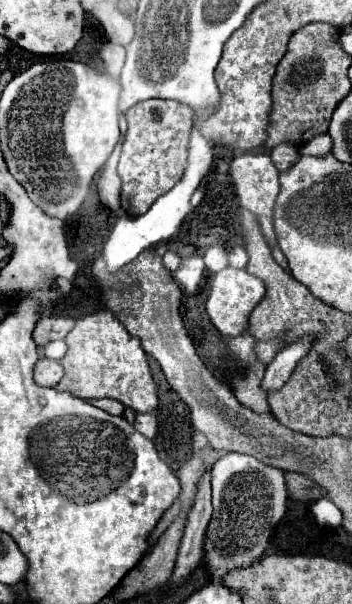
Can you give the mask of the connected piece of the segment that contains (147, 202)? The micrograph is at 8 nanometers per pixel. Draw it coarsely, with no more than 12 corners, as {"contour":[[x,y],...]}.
{"contour":[[190,106],[128,112],[118,176],[140,216],[182,178]]}

